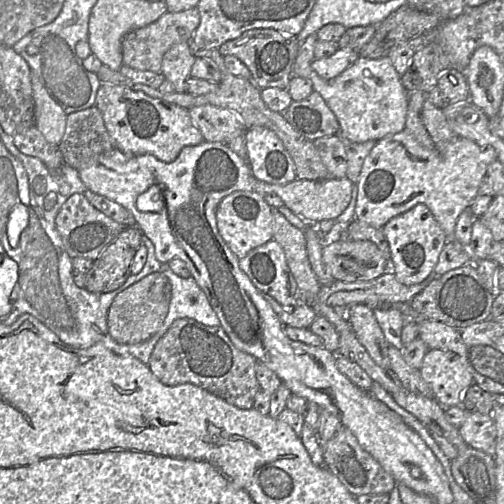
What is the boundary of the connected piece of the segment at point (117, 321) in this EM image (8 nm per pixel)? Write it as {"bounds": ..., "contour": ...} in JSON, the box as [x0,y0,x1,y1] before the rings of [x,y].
{"bounds":[107,272,171,344],"contour":[[[161,272],[149,274],[119,292],[107,313],[110,337],[119,344],[137,344],[149,339],[161,327],[170,304],[171,285]]]}

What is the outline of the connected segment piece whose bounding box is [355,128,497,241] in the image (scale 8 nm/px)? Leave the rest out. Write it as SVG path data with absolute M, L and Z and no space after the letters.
M405 128L393 135L377 141L365 158L357 185L355 218L375 228L383 228L392 218L410 210L417 204L428 206L433 216L445 232L448 241L454 241L456 222L460 214L469 208L475 199L488 166L497 159L491 146L480 146L476 142L456 137L444 149L428 148L420 144L416 137Z

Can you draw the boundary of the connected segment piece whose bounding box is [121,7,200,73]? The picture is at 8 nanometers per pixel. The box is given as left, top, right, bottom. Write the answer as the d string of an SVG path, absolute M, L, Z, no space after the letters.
M195 7L181 12L167 11L153 23L128 32L121 41L123 65L136 70L160 73L164 54L178 43L189 42L199 22L199 11Z

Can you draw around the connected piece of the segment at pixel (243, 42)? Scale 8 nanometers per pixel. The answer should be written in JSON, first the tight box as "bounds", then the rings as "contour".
{"bounds":[219,28,299,89],"contour":[[[256,28],[247,30],[239,37],[225,42],[219,47],[219,52],[224,56],[232,55],[240,59],[249,68],[251,81],[259,89],[269,87],[288,89],[299,47],[297,35],[283,34],[271,28]]]}

